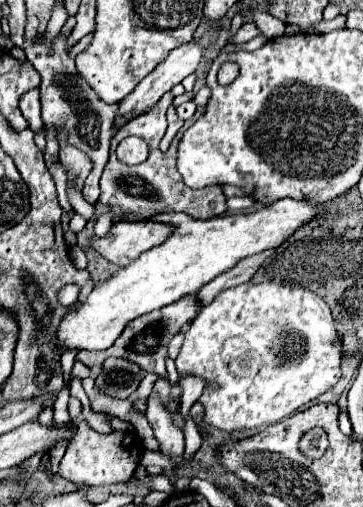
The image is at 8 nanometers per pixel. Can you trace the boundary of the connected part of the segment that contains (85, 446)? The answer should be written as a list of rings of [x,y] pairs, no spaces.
[[[85,420],[79,422],[81,424],[77,424],[77,434],[69,442],[67,452],[61,460],[61,476],[69,482],[83,482],[87,486],[109,486],[129,480],[143,452],[143,446],[139,444],[141,438],[135,432],[119,430],[113,430],[111,434],[99,434]]]

